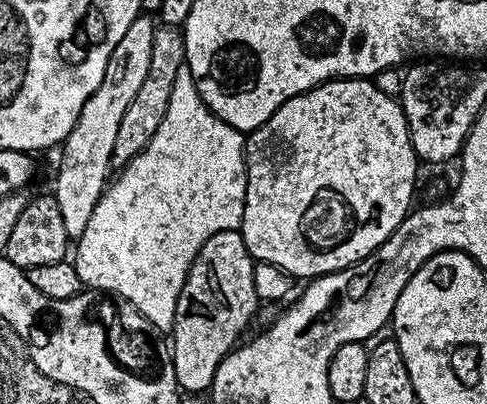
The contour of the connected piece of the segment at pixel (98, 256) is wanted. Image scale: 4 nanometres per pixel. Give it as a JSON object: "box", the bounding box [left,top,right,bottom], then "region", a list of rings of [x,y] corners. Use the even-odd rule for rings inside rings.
{"box":[71,66,246,332],"region":[[[181,66],[178,74],[175,75],[175,88],[171,88],[171,100],[167,104],[167,116],[163,116],[163,124],[159,124],[159,132],[155,132],[155,136],[151,136],[145,150],[140,150],[125,165],[118,173],[121,175],[118,178],[116,175],[106,185],[105,193],[102,194],[99,204],[95,204],[95,212],[91,212],[91,220],[87,220],[87,228],[83,232],[83,236],[76,239],[71,261],[73,267],[79,272],[82,283],[86,287],[127,300],[153,325],[154,330],[158,332],[172,331],[175,320],[175,304],[179,304],[179,292],[183,292],[185,277],[190,264],[199,252],[199,248],[203,248],[203,244],[207,244],[207,240],[211,240],[211,236],[215,236],[219,232],[241,229],[243,208],[245,207],[245,140],[246,135],[242,131],[231,128],[231,124],[227,124],[205,107],[205,102],[199,96],[199,88],[195,88],[195,80],[191,76],[189,67]]]}

